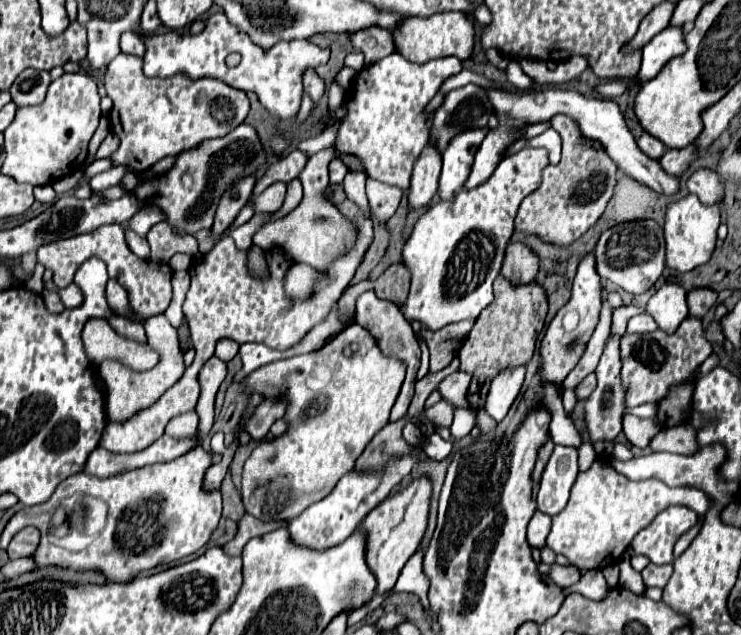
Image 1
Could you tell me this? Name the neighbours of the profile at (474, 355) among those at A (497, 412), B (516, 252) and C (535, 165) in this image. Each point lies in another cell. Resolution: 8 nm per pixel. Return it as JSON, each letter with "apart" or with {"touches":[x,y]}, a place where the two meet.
{"A":{"touches":[489,391]},"B":{"touches":[514,284]},"C":{"touches":[491,301]}}

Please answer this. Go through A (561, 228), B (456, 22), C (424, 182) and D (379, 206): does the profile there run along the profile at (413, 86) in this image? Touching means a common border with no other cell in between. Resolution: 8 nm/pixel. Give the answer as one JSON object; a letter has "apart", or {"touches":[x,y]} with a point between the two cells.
{"A":"apart","B":{"touches":[427,60]},"C":{"touches":[413,166]},"D":{"touches":[386,183]}}

